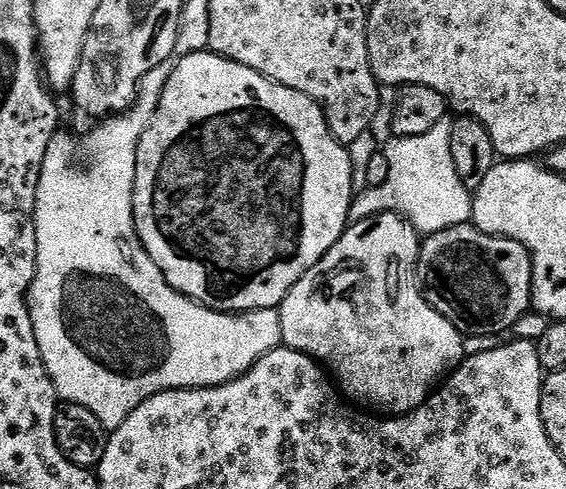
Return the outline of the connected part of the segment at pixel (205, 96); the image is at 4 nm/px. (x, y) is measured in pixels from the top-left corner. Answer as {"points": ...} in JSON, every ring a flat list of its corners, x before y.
{"points":[[212,52,204,53,189,54,177,67,172,67,168,84,161,93,159,108,137,145,133,189,133,219,137,225,137,235,141,238,145,251,163,272,167,284,194,302,222,312,275,310,289,295,291,288,295,288,297,281,308,270,315,268,319,260,323,260,326,252,341,239,346,226,350,225,349,209,353,207,355,197,352,190,352,160,348,149,330,132,325,113,315,100,303,96,303,92,295,92,295,88,273,82,243,64]]}

